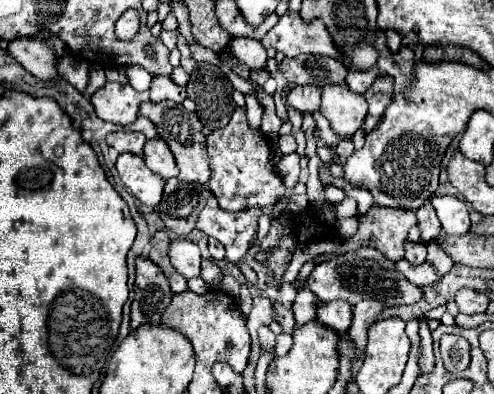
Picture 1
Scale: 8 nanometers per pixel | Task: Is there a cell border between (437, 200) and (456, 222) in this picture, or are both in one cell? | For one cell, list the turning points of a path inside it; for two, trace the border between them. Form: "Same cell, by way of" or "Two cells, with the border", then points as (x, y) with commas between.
Same cell, by way of (448, 213)

